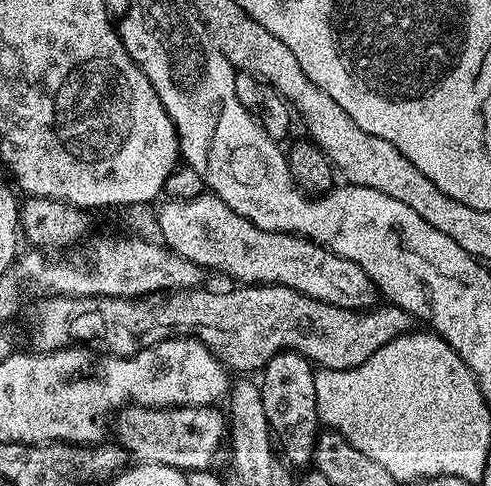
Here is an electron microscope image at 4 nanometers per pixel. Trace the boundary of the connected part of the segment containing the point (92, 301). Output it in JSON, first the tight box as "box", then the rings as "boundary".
{"box":[29,285,412,372],"boundary":[[[234,285],[231,291],[206,290],[175,289],[140,299],[121,299],[107,295],[47,294],[34,307],[34,332],[30,335],[29,346],[41,353],[91,343],[96,350],[103,351],[106,357],[125,357],[165,339],[189,337],[201,341],[235,372],[261,372],[269,359],[282,351],[294,351],[310,363],[328,371],[343,371],[349,367],[358,367],[376,349],[386,345],[397,335],[407,334],[412,327],[411,315],[393,305],[375,305],[369,309],[353,311],[347,307],[325,303],[316,297],[308,297],[291,287],[277,285]]]}

